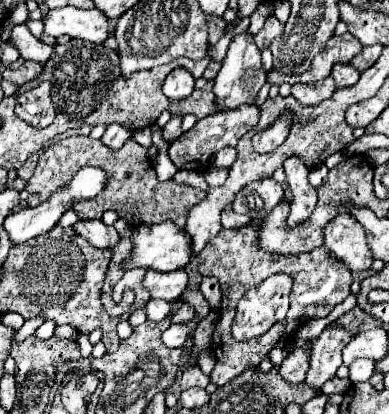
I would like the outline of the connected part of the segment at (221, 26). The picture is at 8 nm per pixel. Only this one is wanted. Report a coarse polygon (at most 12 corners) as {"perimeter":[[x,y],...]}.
{"perimeter":[[208,16],[208,44],[218,38],[230,28],[224,18]]}

